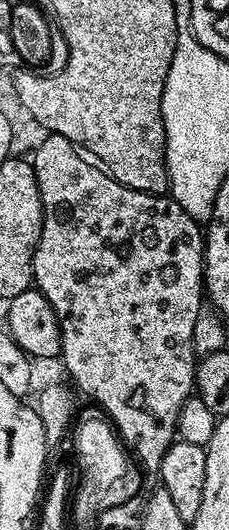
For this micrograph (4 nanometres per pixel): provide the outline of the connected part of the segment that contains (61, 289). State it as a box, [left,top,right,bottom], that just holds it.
[30,134,205,471]

